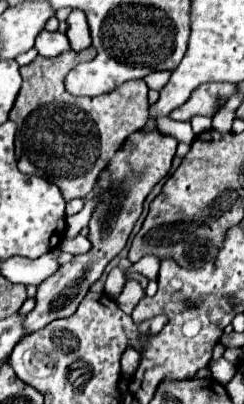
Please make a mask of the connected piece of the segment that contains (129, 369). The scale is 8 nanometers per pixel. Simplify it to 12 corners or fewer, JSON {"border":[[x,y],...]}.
{"border":[[125,349],[121,373],[129,379],[135,373],[139,353]]}

